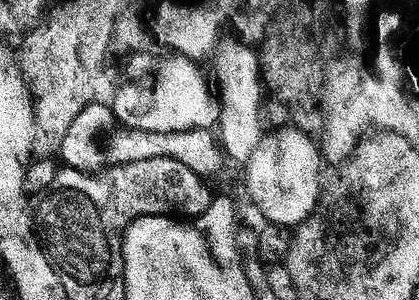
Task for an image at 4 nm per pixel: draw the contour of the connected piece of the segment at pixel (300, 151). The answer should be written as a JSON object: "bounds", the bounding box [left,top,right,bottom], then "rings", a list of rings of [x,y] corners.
{"bounds":[246,127,324,227],"rings":[[[287,127],[279,133],[267,132],[246,164],[248,191],[271,225],[297,227],[315,216],[314,208],[322,197],[322,169],[324,158],[319,142]]]}

